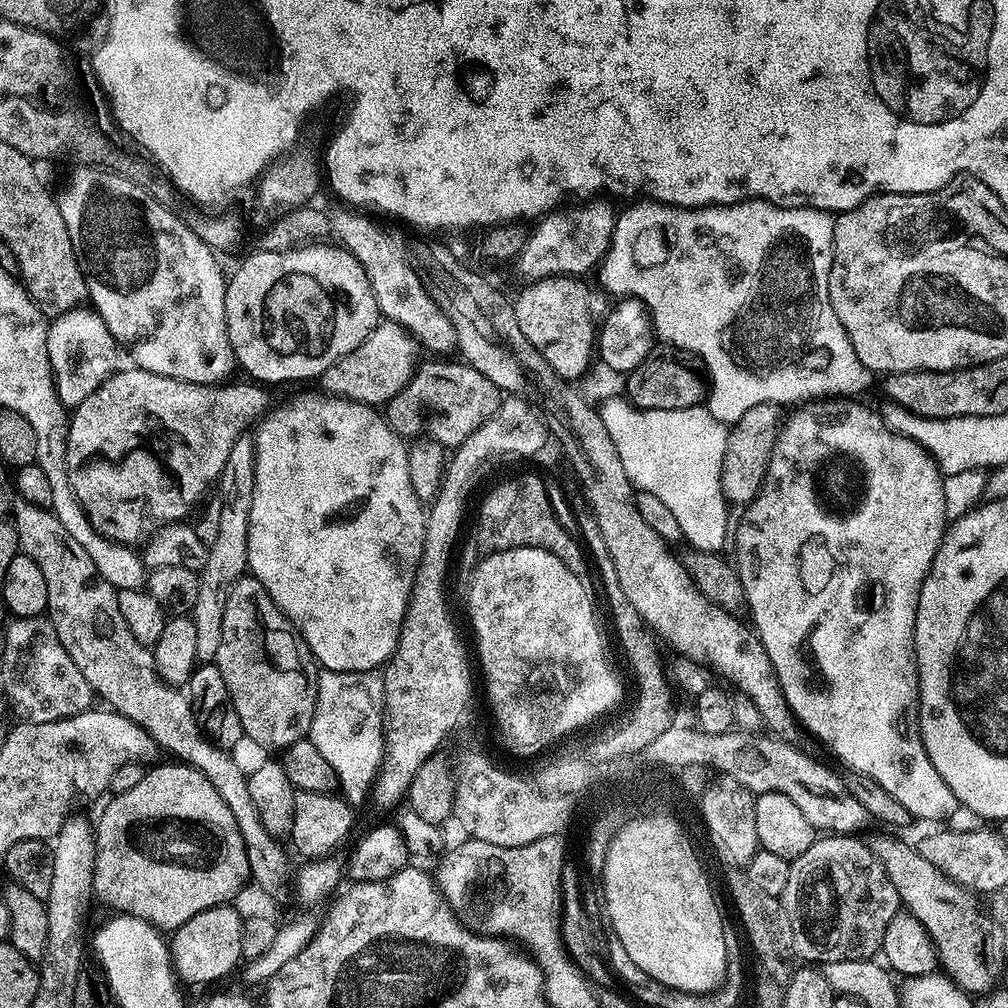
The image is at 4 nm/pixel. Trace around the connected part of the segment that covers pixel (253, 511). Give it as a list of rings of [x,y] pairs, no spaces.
[[[319,394],[320,396],[300,396],[297,400],[292,400],[289,404],[284,404],[281,408],[273,407],[267,413],[266,418],[259,421],[260,429],[254,432],[256,441],[256,470],[255,470],[255,488],[254,502],[250,508],[250,534],[248,535],[248,572],[258,578],[258,582],[262,582],[262,586],[266,590],[266,594],[270,594],[270,598],[278,606],[280,613],[296,627],[300,637],[306,642],[306,646],[312,652],[312,656],[316,659],[317,665],[321,669],[330,672],[375,672],[383,669],[388,663],[388,659],[396,652],[396,647],[400,641],[400,631],[404,625],[404,615],[408,609],[408,603],[412,597],[412,588],[416,585],[416,571],[420,565],[420,559],[424,553],[424,539],[426,538],[426,508],[418,498],[418,494],[414,492],[414,486],[410,480],[410,462],[408,461],[409,445],[396,433],[395,430],[388,425],[387,419],[383,415],[380,416],[375,407],[371,404],[360,404],[358,401],[344,399],[340,396],[329,394]]]

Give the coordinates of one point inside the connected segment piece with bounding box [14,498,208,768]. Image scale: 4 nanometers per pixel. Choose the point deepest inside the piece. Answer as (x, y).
(83, 608)

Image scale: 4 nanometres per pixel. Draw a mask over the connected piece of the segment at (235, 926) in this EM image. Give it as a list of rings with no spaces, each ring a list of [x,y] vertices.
[[[231,903],[219,904],[175,929],[170,936],[172,961],[181,981],[189,980],[192,984],[206,984],[210,980],[220,980],[242,964],[242,932],[245,917]]]

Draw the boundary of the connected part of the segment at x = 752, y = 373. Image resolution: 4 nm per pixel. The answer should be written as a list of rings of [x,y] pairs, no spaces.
[[[752,200],[752,208],[744,208],[744,224],[752,224],[752,260],[748,260],[748,252],[740,252],[740,256],[736,256],[736,264],[744,264],[744,268],[740,268],[740,276],[728,276],[728,280],[736,280],[736,288],[732,288],[732,296],[728,296],[728,300],[720,300],[720,304],[688,304],[688,300],[680,296],[680,292],[696,292],[696,288],[700,288],[696,268],[692,268],[692,272],[684,268],[684,272],[680,272],[680,284],[676,284],[676,276],[672,276],[672,284],[664,280],[664,296],[660,296],[660,280],[652,280],[652,252],[636,252],[636,256],[640,256],[640,260],[648,260],[648,264],[601,260],[598,265],[600,284],[610,295],[616,296],[612,298],[642,301],[652,318],[655,335],[663,343],[671,344],[681,353],[693,352],[700,356],[708,383],[708,413],[725,426],[736,424],[750,406],[787,406],[799,400],[852,398],[855,392],[866,391],[868,383],[874,380],[874,374],[858,362],[854,346],[842,322],[838,322],[834,306],[830,306],[828,283],[836,225],[833,213],[817,208],[779,208],[776,204],[764,208],[764,200]]]

